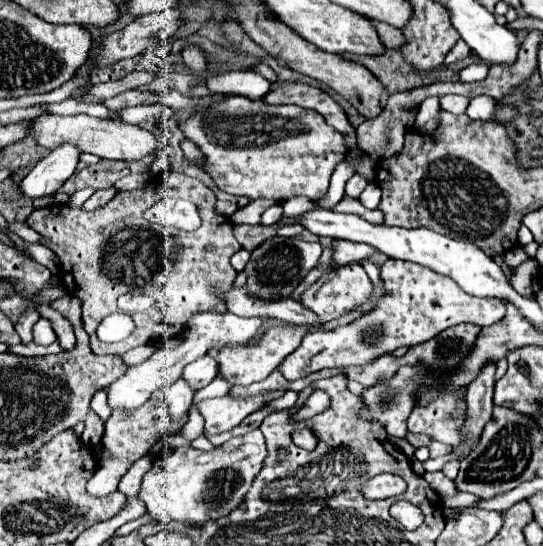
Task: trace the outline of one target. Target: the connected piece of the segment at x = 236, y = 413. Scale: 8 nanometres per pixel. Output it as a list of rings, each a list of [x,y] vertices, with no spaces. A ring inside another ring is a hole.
[[[276,390],[276,392],[266,392],[262,396],[254,398],[244,398],[244,400],[234,400],[230,396],[224,398],[212,398],[198,403],[198,410],[202,416],[208,416],[208,434],[220,434],[232,430],[236,424],[240,424],[248,414],[254,410],[266,406],[266,402],[282,396],[286,390]]]

